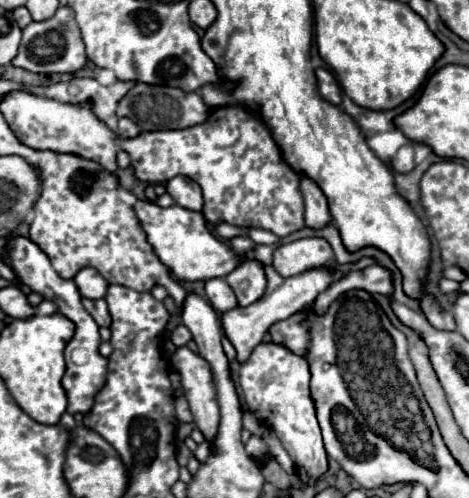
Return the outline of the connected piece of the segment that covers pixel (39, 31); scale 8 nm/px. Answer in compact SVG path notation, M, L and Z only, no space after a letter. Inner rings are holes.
M59 6L53 18L43 22L31 22L23 30L23 40L19 54L11 60L13 66L25 68L29 72L41 72L41 74L53 74L53 72L77 72L85 66L85 44L79 34L79 26L75 22L75 12L71 6Z

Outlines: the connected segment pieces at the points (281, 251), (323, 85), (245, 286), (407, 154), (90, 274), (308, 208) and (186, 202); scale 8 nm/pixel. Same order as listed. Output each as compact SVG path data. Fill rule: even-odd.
M303 238L277 246L273 252L273 266L283 278L289 278L311 268L335 270L337 260L323 238Z
M317 68L317 80L319 80L321 96L325 100L329 100L331 104L341 104L341 86L339 86L337 78L325 68Z
M245 260L241 262L231 274L225 276L227 284L237 296L239 306L249 306L255 300L259 300L265 292L265 276L263 276L263 264L259 260Z
M403 146L397 150L393 162L391 162L391 168L395 172L411 172L415 168L415 152L413 152L413 146Z
M83 268L75 278L75 284L85 298L103 298L107 294L107 280L95 268Z
M301 176L301 192L303 192L303 198L305 198L305 226L319 230L319 228L331 224L327 198L317 188L317 184L311 182L309 178Z
M175 176L165 184L165 188L171 194L171 198L175 200L175 204L179 204L187 210L197 210L197 212L203 208L201 188L193 180L189 180L185 176Z

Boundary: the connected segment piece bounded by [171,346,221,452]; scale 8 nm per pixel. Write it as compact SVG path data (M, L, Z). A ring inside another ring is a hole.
M187 346L175 350L171 356L175 370L181 374L181 386L189 408L193 412L195 424L211 444L211 452L215 450L215 436L219 432L219 404L217 404L217 390L213 384L213 372L207 360L193 354Z

